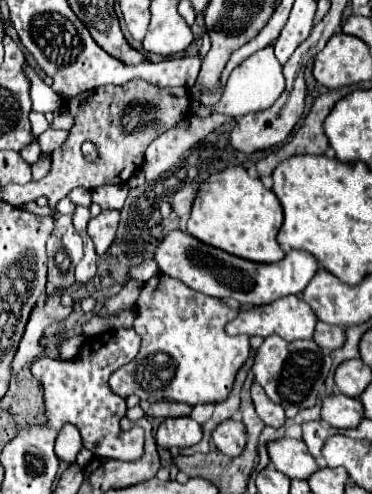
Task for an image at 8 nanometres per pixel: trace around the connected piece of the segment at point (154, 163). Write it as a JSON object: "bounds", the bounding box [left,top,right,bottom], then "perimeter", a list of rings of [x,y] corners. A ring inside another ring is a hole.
{"bounds":[141,115,233,181],"perimeter":[[[191,115],[185,123],[157,137],[145,153],[145,161],[141,167],[145,179],[147,181],[157,179],[161,173],[173,167],[187,149],[203,141],[211,131],[219,129],[223,123],[229,123],[231,119],[233,117],[227,117],[227,115],[211,115],[207,119],[199,119]]]}

